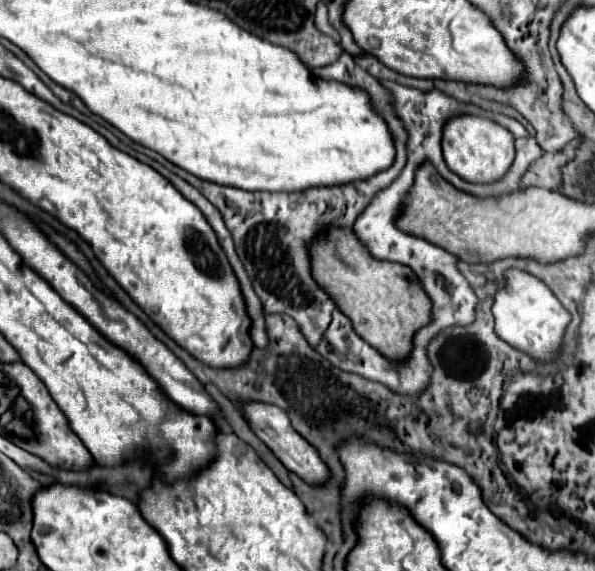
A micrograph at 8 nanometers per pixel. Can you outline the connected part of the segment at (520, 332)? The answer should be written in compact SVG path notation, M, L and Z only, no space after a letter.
M515 267L507 269L503 275L505 275L505 285L497 289L491 307L495 317L495 333L513 347L529 355L535 355L541 361L555 359L561 347L565 327L571 319L569 313L563 309L559 299L541 279Z

